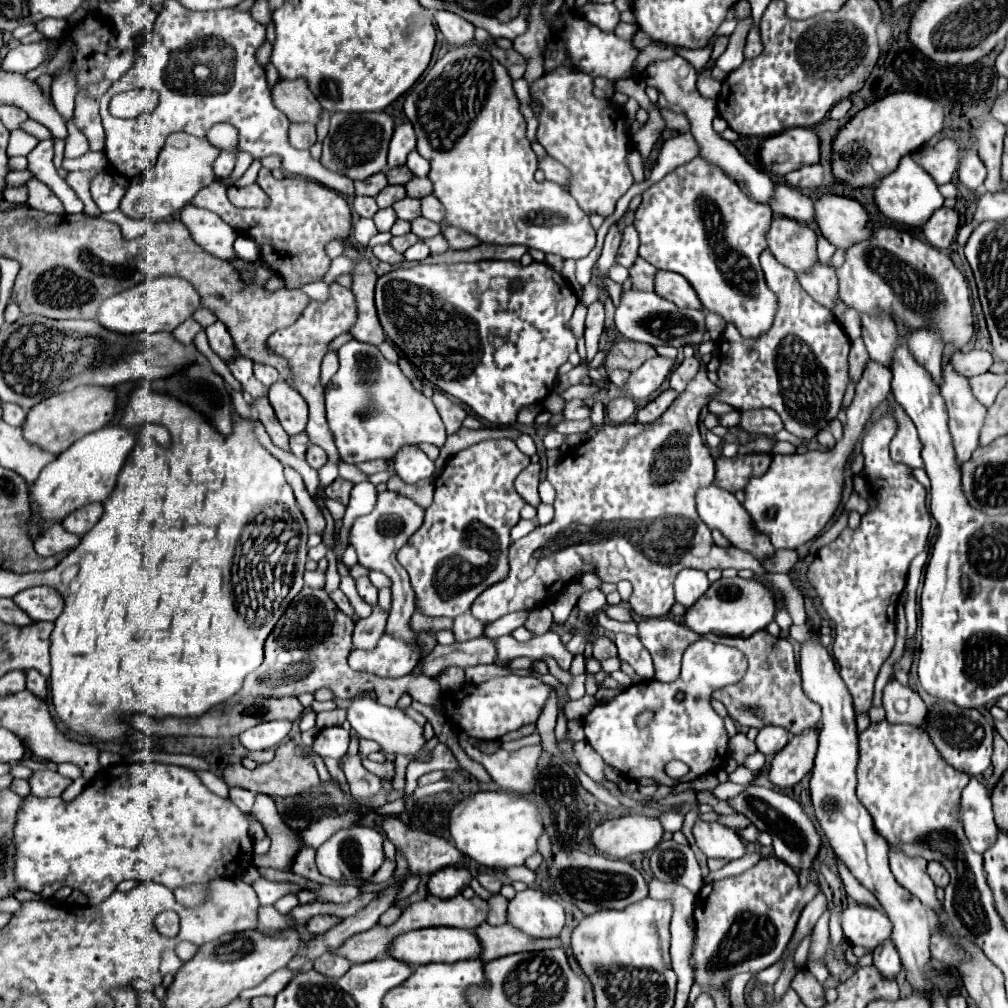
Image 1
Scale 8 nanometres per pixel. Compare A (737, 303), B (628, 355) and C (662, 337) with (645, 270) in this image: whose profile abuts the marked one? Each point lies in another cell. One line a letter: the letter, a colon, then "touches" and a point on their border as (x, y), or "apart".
A: touches (648, 262)
B: apart
C: touches (642, 289)

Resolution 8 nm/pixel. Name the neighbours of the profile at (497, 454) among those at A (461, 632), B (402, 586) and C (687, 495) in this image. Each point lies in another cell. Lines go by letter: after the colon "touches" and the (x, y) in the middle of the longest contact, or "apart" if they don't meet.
A: touches (460, 613)
B: touches (403, 566)
C: touches (497, 580)

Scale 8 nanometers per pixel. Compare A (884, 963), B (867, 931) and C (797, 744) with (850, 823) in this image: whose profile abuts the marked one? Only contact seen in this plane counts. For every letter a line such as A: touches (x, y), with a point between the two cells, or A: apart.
A: touches (897, 951)
B: touches (890, 922)
C: touches (816, 750)

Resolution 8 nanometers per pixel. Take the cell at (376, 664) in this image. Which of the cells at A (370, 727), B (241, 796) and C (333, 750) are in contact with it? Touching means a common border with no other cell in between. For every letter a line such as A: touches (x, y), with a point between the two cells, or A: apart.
A: apart
B: apart
C: apart

